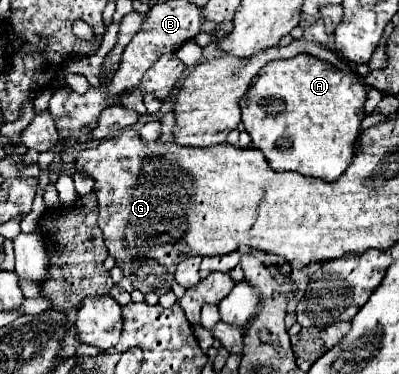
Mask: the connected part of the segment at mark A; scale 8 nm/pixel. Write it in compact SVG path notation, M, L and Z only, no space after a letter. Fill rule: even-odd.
M302 53L292 59L266 63L254 77L254 83L250 85L246 97L240 99L240 109L242 123L252 137L252 147L264 153L266 161L274 171L296 171L306 177L334 181L348 169L354 159L360 139L360 123L366 117L366 113L360 109L364 107L364 101L364 81L340 73L330 63Z

